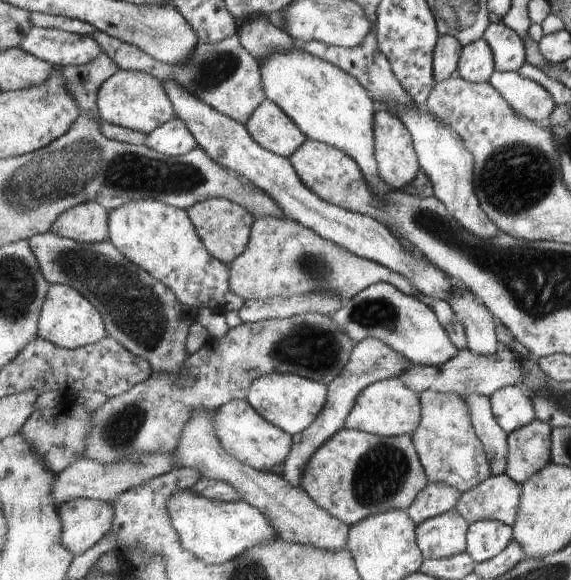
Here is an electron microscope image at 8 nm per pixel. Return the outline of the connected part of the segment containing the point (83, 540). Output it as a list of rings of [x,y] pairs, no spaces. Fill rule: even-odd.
[[[74,499],[59,506],[63,520],[63,543],[76,555],[83,555],[107,536],[115,524],[115,506],[98,499]]]

